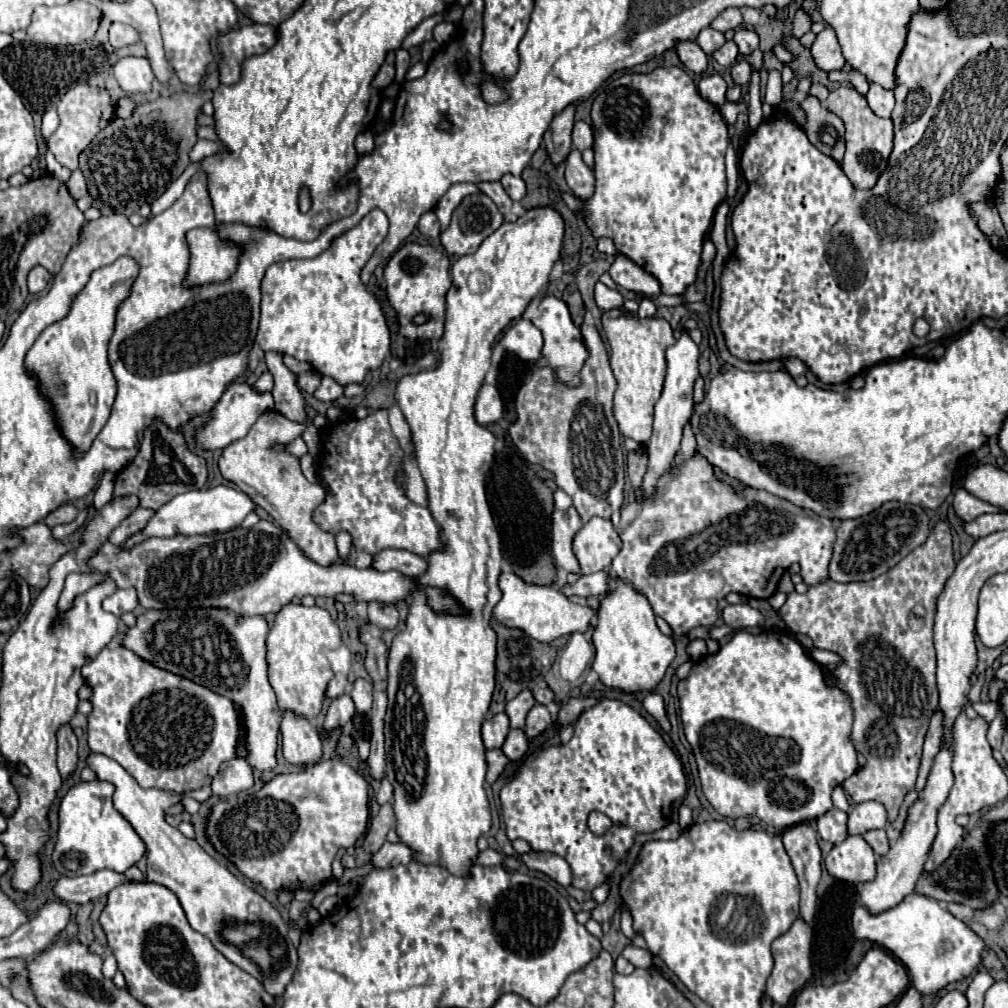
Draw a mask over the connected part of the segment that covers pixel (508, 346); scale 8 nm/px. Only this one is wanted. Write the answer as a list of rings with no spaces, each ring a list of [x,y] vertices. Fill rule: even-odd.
[[[519,318],[517,322],[513,322],[503,332],[503,336],[499,340],[501,340],[501,346],[507,352],[511,352],[511,354],[515,354],[515,356],[519,356],[523,360],[535,362],[541,356],[543,334],[531,320]]]

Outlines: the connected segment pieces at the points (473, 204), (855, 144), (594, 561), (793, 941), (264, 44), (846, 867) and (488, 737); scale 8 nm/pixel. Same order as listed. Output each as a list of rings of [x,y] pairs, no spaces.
[[[475,194],[455,208],[449,228],[441,234],[441,244],[455,256],[473,254],[501,224],[499,208],[485,194]]]
[[[851,86],[835,88],[829,94],[825,104],[827,104],[827,110],[837,114],[845,124],[845,146],[847,146],[845,158],[843,158],[845,174],[855,184],[855,188],[869,190],[877,182],[879,172],[883,172],[883,168],[887,166],[887,158],[889,158],[891,148],[893,148],[893,124],[891,124],[891,120],[875,116],[867,104],[867,98],[861,96]]]
[[[593,516],[573,540],[575,556],[581,564],[581,574],[593,574],[607,570],[613,558],[619,554],[621,540],[611,520]]]
[[[795,920],[793,926],[789,928],[787,934],[779,936],[773,944],[771,944],[771,952],[773,952],[773,972],[767,978],[767,996],[779,1004],[779,1006],[787,1006],[791,996],[801,990],[805,986],[805,982],[811,978],[811,926],[803,924],[803,920]]]
[[[249,24],[223,34],[219,38],[219,50],[223,54],[221,82],[233,84],[235,80],[239,80],[243,54],[245,58],[265,54],[269,48],[275,46],[277,36],[277,26],[269,24]]]
[[[847,836],[841,844],[835,844],[825,862],[833,878],[851,884],[861,884],[875,876],[875,852],[863,836]]]
[[[505,712],[495,714],[491,720],[485,720],[483,728],[481,728],[481,738],[483,738],[485,748],[489,748],[489,750],[501,748],[503,740],[507,738],[507,732],[509,732],[509,720],[507,720]]]

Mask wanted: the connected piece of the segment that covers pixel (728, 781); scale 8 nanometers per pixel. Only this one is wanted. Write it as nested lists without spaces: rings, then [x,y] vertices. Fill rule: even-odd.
[[[737,630],[717,654],[693,664],[689,678],[679,682],[679,700],[683,732],[697,760],[703,794],[727,818],[757,816],[777,832],[811,822],[833,808],[833,788],[859,768],[851,742],[853,708],[849,696],[837,686],[827,686],[823,668],[787,632],[749,634]],[[783,776],[795,778],[807,788],[783,788]]]

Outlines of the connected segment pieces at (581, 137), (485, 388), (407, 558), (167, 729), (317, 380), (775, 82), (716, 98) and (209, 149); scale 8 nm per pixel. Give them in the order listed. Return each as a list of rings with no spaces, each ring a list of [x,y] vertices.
[[[583,120],[575,122],[575,126],[573,126],[573,146],[575,146],[577,150],[585,150],[585,148],[591,148],[591,146],[593,146],[591,126],[585,124]]]
[[[483,384],[475,402],[475,420],[479,426],[489,426],[499,422],[503,416],[503,401],[495,386]]]
[[[383,550],[375,554],[373,558],[373,568],[387,572],[387,570],[397,570],[407,576],[421,576],[427,572],[427,560],[407,552],[407,550]]]
[[[115,634],[111,644],[107,644],[107,648],[103,648],[91,664],[81,668],[81,676],[91,688],[89,702],[93,706],[87,716],[89,748],[117,760],[143,788],[159,788],[181,794],[211,786],[219,766],[237,756],[239,716],[233,702],[191,680],[183,680],[181,676],[163,672],[153,664],[139,660],[139,656],[127,652],[127,648],[119,648],[119,636],[123,634]]]
[[[303,372],[298,375],[297,382],[303,391],[314,393],[321,383],[321,376],[315,372]]]
[[[772,70],[768,74],[768,80],[765,88],[764,101],[772,107],[777,107],[782,102],[782,77],[781,72]]]
[[[713,74],[713,76],[707,76],[707,78],[701,78],[699,84],[699,94],[713,102],[715,106],[723,106],[725,104],[725,90],[727,90],[727,84],[725,80],[719,76],[719,74]]]
[[[199,140],[195,144],[195,148],[191,150],[191,160],[199,162],[199,160],[203,160],[207,156],[215,156],[217,152],[219,152],[219,146],[215,142],[211,142],[211,140]]]

